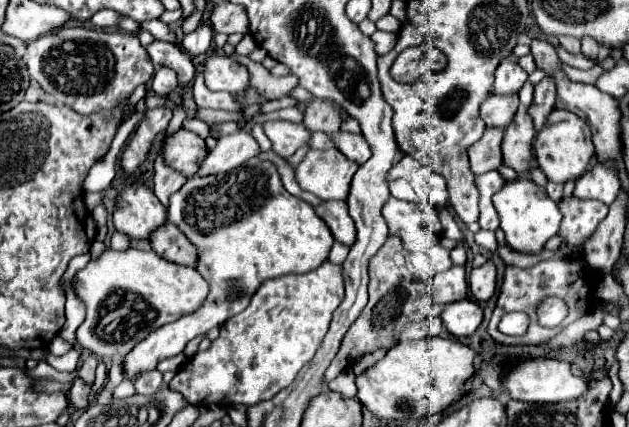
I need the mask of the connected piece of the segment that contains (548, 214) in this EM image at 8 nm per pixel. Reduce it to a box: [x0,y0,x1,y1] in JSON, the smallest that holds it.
[493,177,561,253]

